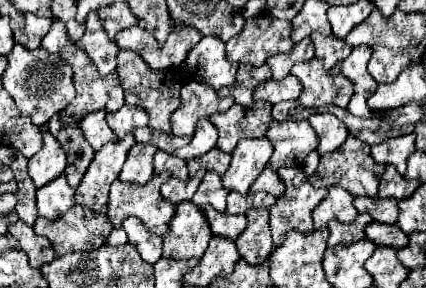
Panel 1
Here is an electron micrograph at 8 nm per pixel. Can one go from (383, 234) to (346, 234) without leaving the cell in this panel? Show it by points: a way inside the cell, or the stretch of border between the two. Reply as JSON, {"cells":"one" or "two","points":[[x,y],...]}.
{"cells":"two","points":[[366,238],[365,227],[367,227],[367,225],[369,225],[369,223],[372,223],[374,220]]}

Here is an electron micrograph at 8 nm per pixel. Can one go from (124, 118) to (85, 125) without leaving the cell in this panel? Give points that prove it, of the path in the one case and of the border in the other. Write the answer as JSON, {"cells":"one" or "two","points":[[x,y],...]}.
{"cells":"two","points":[[107,112],[107,123],[109,124],[109,127],[113,130],[113,133],[117,136],[118,140]]}

